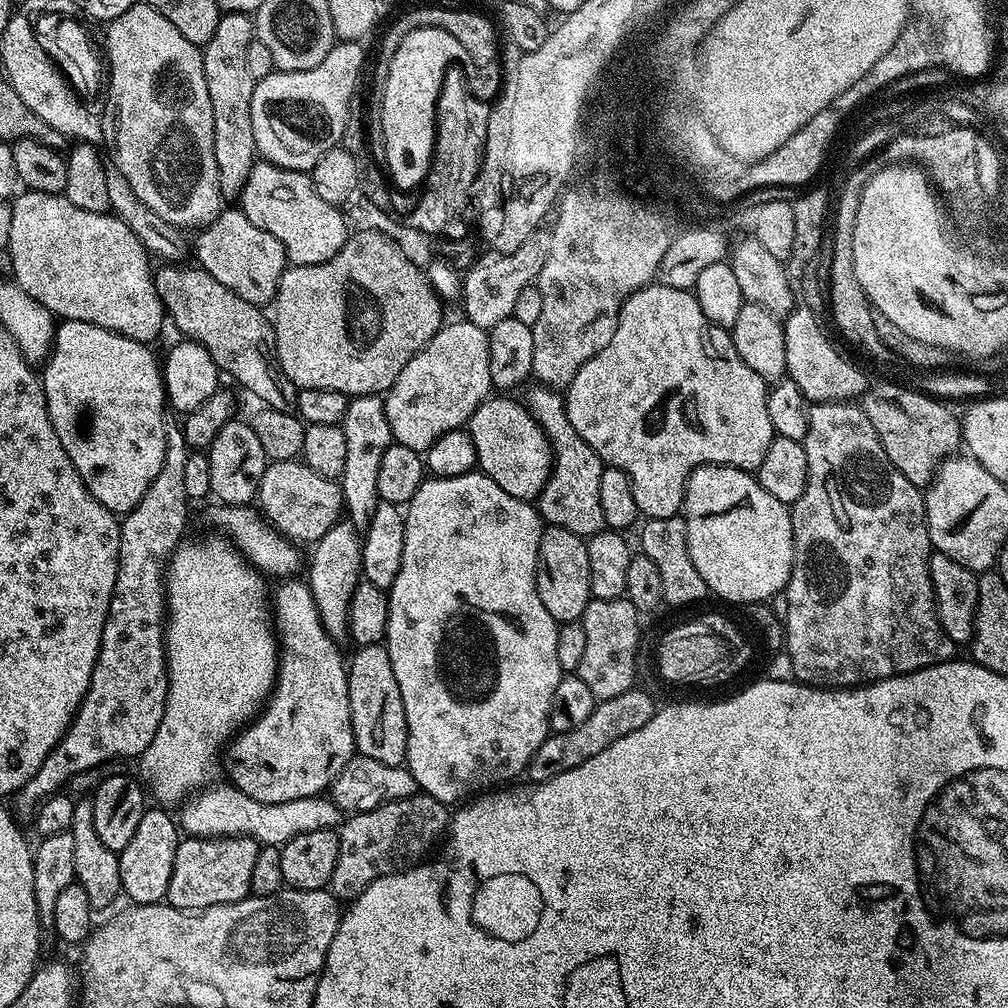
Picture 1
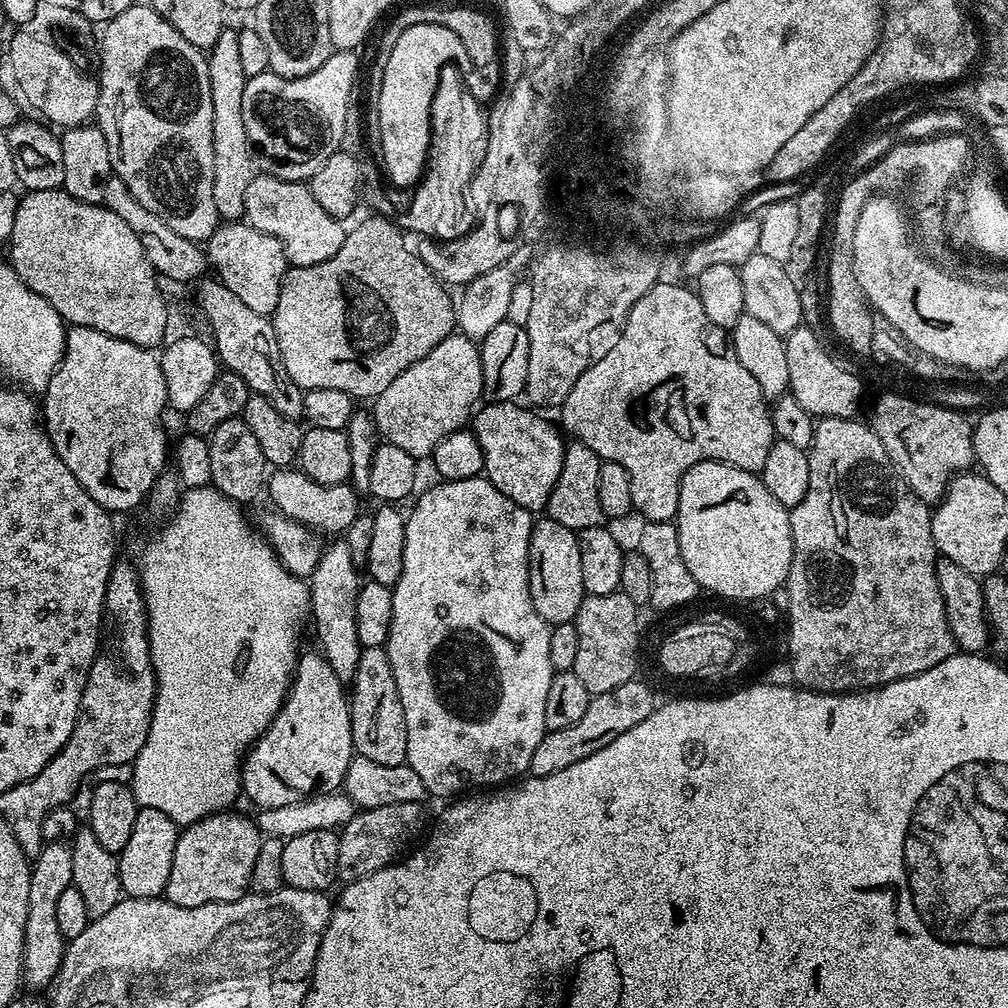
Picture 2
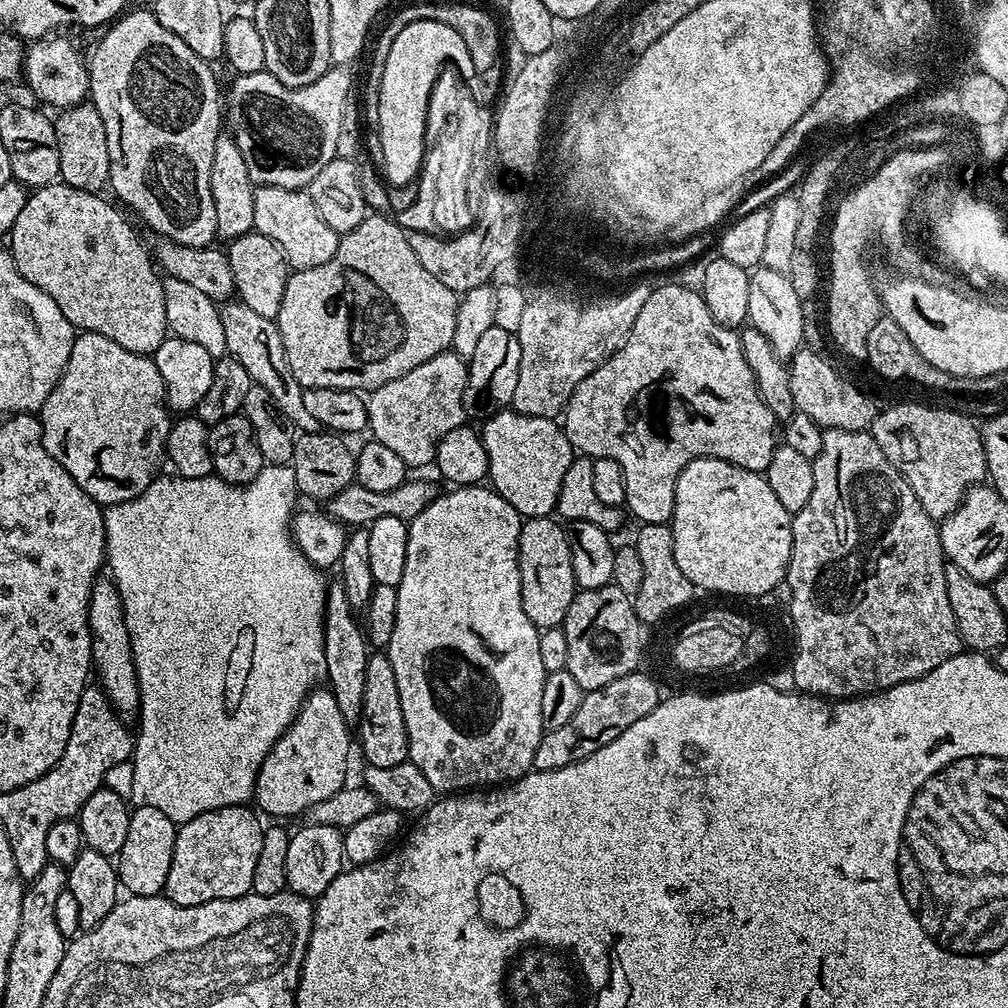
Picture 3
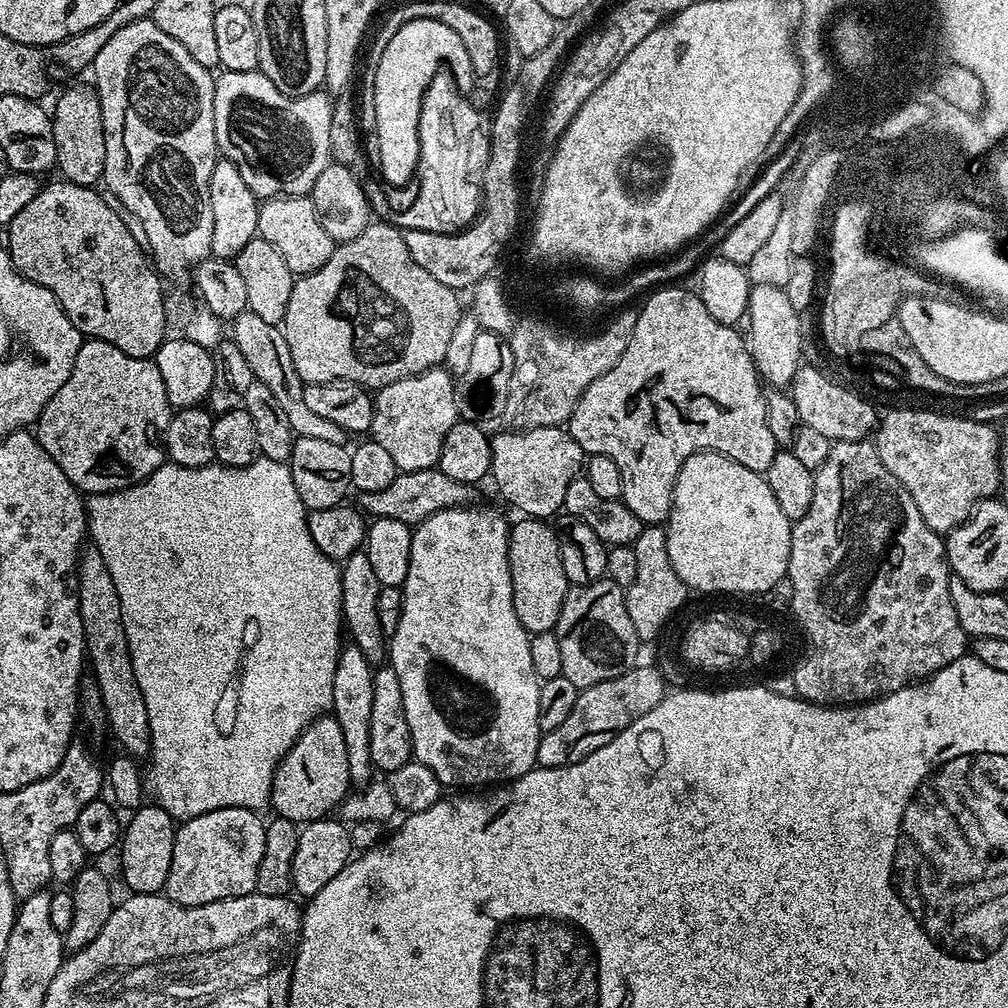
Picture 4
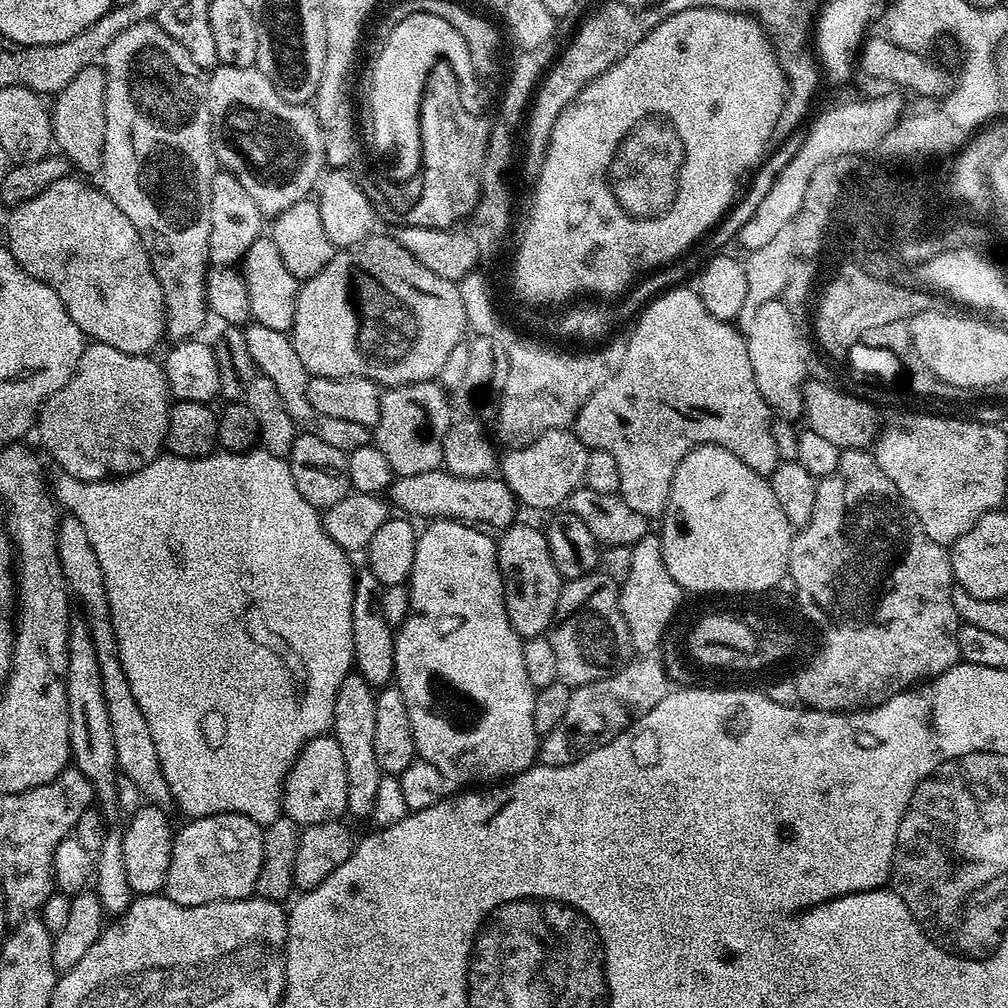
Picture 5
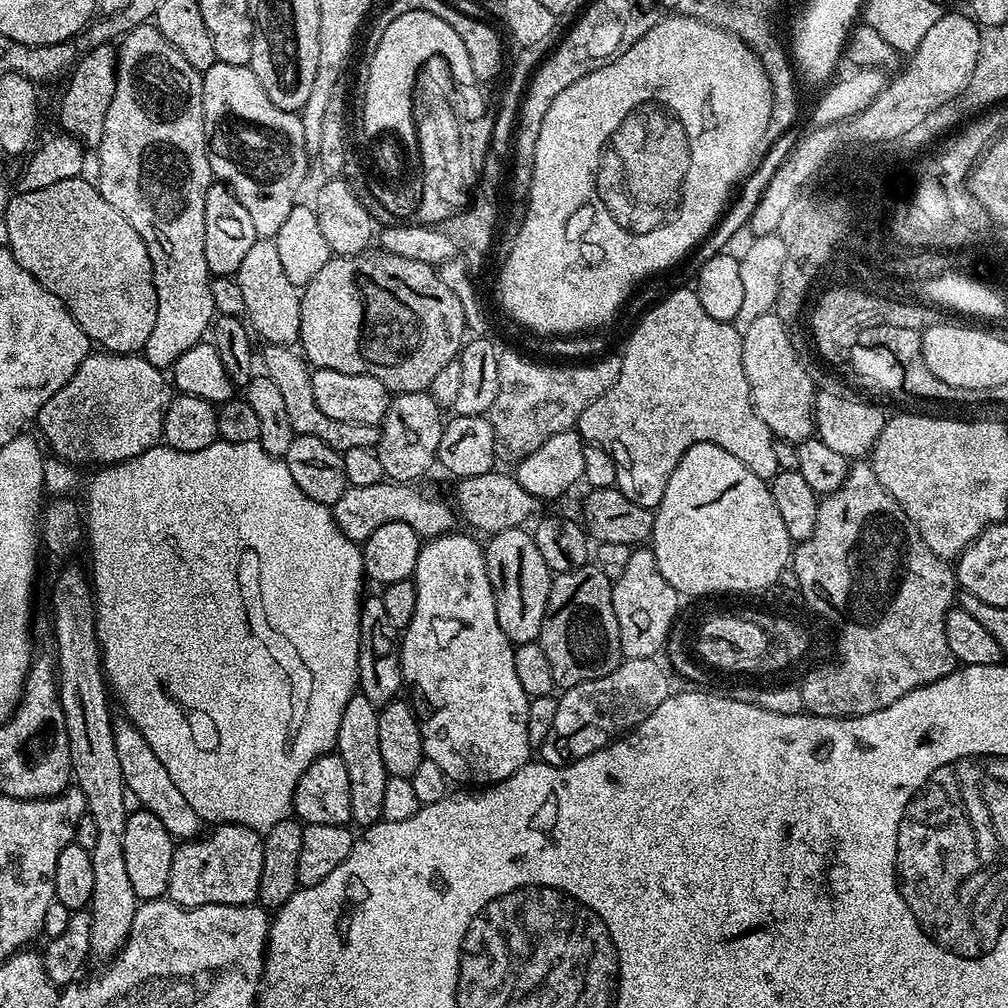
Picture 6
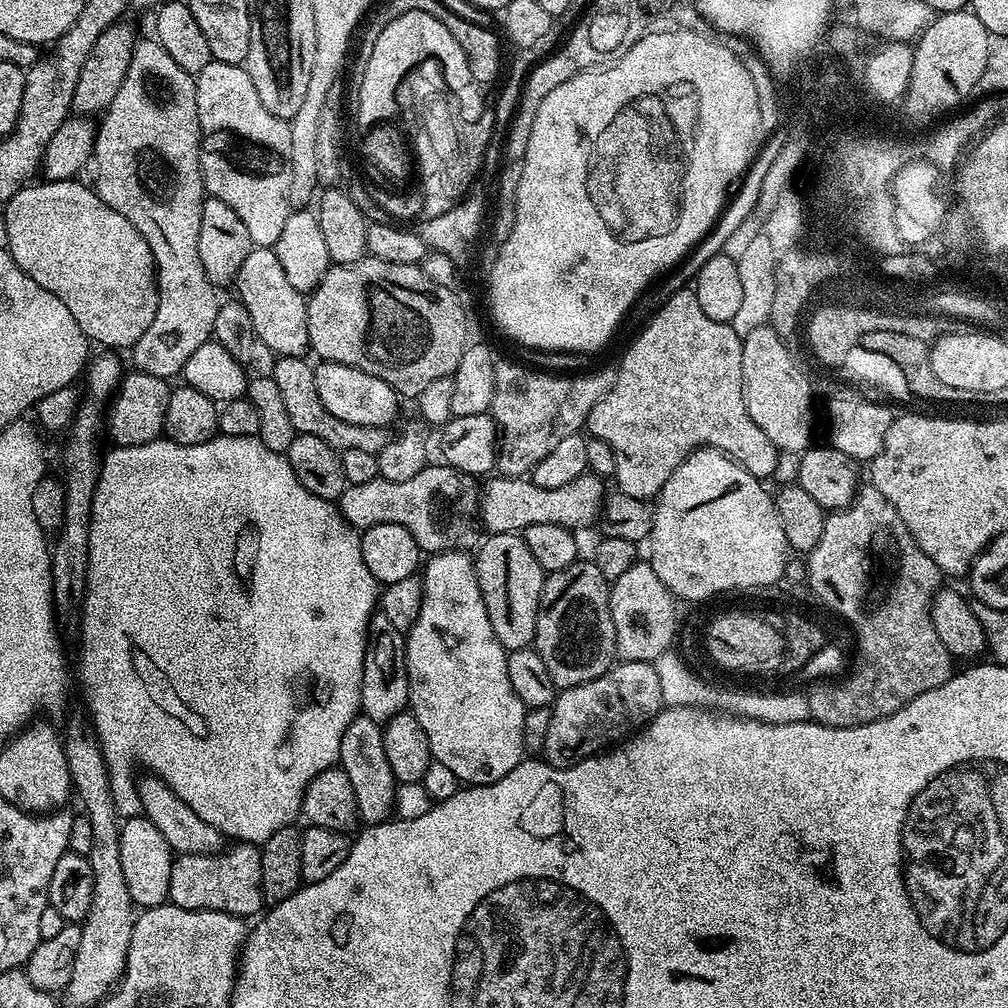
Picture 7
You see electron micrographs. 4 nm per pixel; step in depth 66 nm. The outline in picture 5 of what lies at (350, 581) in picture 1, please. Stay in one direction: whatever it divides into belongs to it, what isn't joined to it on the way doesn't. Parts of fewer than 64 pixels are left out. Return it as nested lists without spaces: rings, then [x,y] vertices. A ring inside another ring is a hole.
[[[358,674],[342,678],[338,698],[334,698],[334,718],[331,731],[338,746],[342,746],[342,758],[346,762],[346,802],[347,815],[371,817],[374,798],[378,798],[378,782],[381,778],[378,758],[374,758],[374,706],[376,692],[371,684]]]

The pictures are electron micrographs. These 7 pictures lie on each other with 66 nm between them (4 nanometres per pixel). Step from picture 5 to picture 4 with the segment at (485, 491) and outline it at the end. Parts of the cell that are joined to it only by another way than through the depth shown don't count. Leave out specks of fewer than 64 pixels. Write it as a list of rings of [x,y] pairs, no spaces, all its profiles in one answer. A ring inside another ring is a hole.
[[[439,467],[413,472],[400,472],[390,486],[382,490],[359,493],[358,507],[361,512],[372,518],[398,518],[398,522],[406,522],[410,526],[421,524],[428,516],[438,514],[447,508],[459,508],[467,505],[474,492],[473,485],[454,482],[454,478],[446,478]]]

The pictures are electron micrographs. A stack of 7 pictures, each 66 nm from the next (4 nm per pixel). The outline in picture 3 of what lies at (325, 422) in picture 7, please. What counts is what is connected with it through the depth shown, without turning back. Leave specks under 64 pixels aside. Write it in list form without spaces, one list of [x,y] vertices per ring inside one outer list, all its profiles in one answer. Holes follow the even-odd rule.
[[[239,302],[225,303],[220,308],[220,316],[226,334],[227,355],[242,362],[242,367],[246,369],[246,374],[250,374],[252,382],[263,386],[270,398],[274,398],[274,406],[278,406],[278,410],[287,418],[293,429],[300,432],[321,431],[320,424],[314,422],[314,417],[302,402],[304,389],[301,388],[298,378],[290,374],[290,362],[286,362],[286,350],[276,329],[276,321],[262,318],[262,314]]]

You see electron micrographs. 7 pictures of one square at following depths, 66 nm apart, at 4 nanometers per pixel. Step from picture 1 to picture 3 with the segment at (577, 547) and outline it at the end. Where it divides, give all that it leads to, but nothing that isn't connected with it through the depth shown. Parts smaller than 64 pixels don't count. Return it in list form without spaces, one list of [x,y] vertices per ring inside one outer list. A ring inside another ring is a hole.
[[[530,516],[520,525],[518,570],[522,578],[522,610],[541,630],[563,625],[566,610],[578,591],[574,566],[570,562],[570,542],[565,525],[552,516]]]

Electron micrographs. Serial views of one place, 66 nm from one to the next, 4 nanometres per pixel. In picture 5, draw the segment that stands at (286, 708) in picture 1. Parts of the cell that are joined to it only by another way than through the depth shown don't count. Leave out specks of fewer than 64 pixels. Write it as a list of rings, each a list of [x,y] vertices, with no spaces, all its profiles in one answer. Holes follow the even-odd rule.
[[[335,735],[315,736],[298,754],[284,779],[283,815],[289,816],[295,824],[307,826],[340,820],[347,811],[346,762],[342,758],[342,746],[338,746]]]

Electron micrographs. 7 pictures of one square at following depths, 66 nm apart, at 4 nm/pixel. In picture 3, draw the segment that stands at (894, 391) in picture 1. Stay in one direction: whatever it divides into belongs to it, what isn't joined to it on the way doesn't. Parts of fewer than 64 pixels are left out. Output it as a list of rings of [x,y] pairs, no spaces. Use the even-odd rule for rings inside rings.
[[[897,402],[892,404],[889,408],[881,407],[877,411],[874,422],[871,426],[871,434],[878,442],[878,446],[882,446],[882,454],[886,454],[886,458],[891,462],[895,468],[903,474],[906,482],[910,486],[910,490],[914,490],[914,498],[918,498],[918,502],[922,502],[922,510],[926,510],[926,514],[930,514],[930,518],[937,522],[946,519],[953,510],[964,501],[964,494],[969,488],[977,487],[985,479],[988,467],[986,466],[986,454],[984,453],[984,443],[980,437],[981,429],[978,424],[972,420],[967,420],[960,412],[951,412],[948,408],[931,408],[931,403],[915,403],[915,402]]]

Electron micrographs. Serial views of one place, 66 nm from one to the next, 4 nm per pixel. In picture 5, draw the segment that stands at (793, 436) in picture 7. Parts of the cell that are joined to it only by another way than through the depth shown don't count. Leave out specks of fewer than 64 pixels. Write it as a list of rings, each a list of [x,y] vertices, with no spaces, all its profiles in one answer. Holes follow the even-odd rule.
[[[771,300],[754,314],[754,322],[746,325],[746,339],[754,382],[767,402],[769,409],[779,419],[799,421],[804,414],[804,385],[809,379],[808,356],[804,353],[804,337],[799,323],[786,310],[784,301]]]

